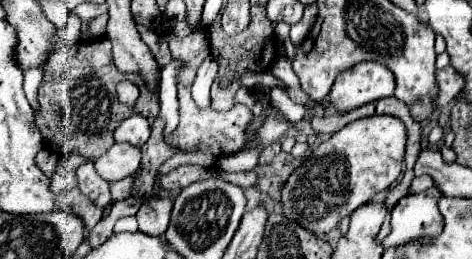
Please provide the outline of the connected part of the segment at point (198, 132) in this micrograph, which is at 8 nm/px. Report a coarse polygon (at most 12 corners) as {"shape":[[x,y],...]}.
{"shape":[[194,65],[178,75],[180,123],[164,141],[216,157],[246,147],[252,111],[200,109]]}

